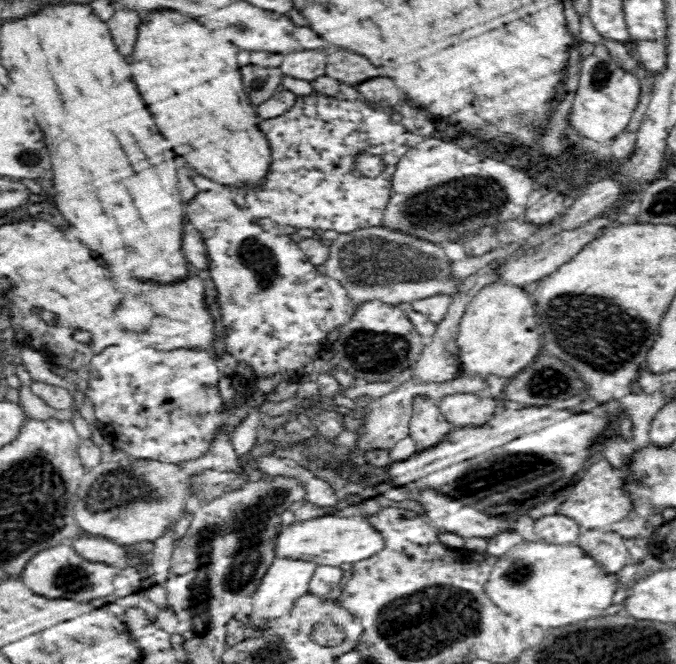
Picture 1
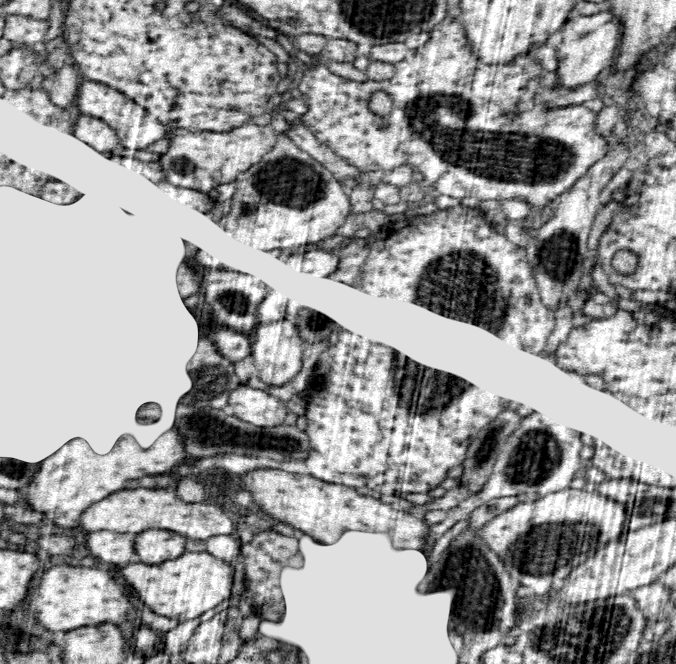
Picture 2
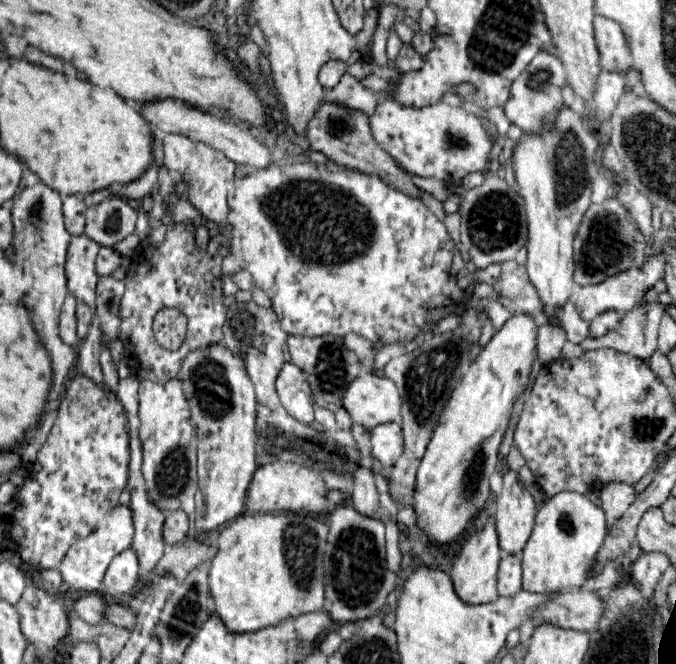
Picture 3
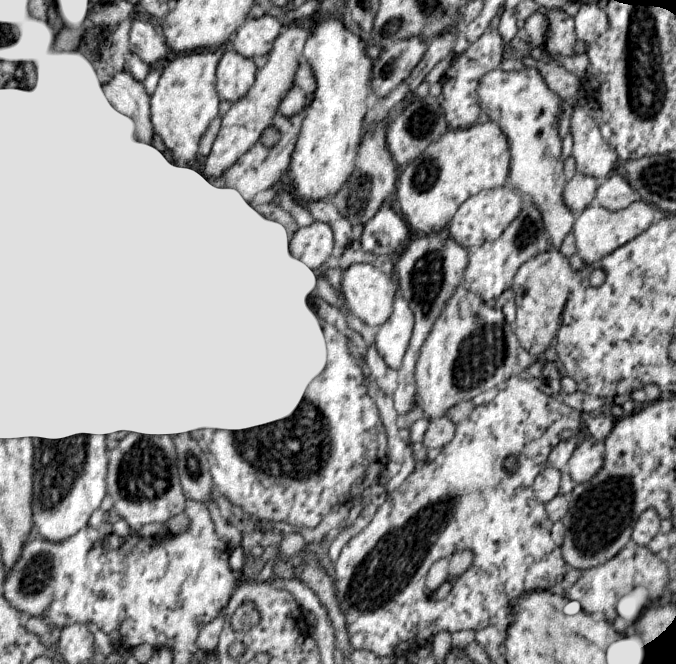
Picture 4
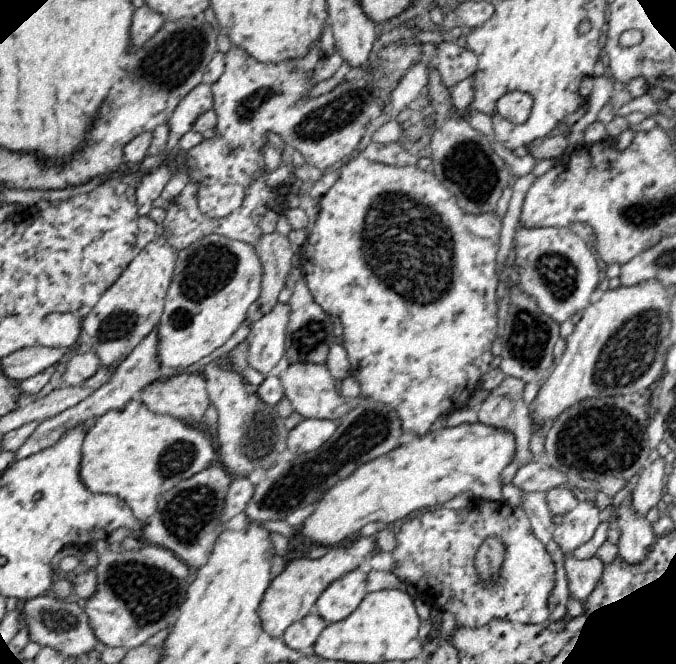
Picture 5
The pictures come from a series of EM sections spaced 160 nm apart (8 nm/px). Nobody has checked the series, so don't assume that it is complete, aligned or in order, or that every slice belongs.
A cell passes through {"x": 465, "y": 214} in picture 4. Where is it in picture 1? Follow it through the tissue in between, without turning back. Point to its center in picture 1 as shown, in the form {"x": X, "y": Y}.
{"x": 498, "y": 333}

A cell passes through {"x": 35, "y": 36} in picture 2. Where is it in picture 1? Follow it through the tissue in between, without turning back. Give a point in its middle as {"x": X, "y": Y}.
{"x": 605, "y": 12}

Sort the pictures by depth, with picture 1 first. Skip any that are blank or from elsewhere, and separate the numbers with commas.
1, 3, 5, 2, 4

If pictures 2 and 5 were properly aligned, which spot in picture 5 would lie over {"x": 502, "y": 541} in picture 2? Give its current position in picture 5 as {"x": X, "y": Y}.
{"x": 594, "y": 364}

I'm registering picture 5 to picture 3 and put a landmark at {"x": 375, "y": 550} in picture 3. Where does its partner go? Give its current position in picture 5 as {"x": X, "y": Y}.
{"x": 220, "y": 519}

